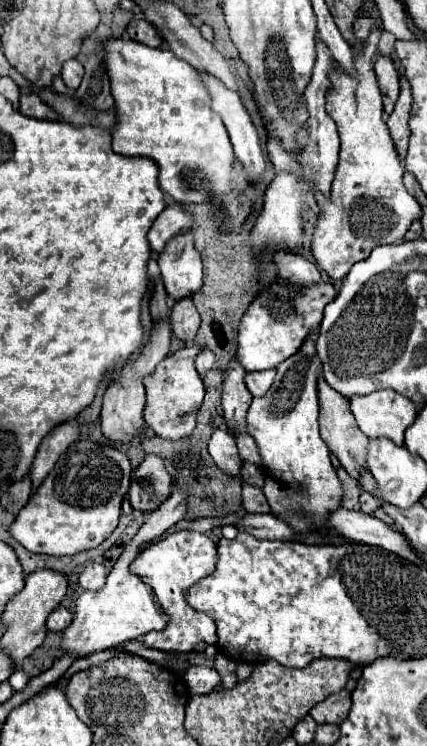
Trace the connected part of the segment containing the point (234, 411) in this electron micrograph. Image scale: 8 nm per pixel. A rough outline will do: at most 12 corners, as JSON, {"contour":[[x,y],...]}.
{"contour":[[233,358],[225,372],[223,414],[235,434],[247,432],[253,396]]}

